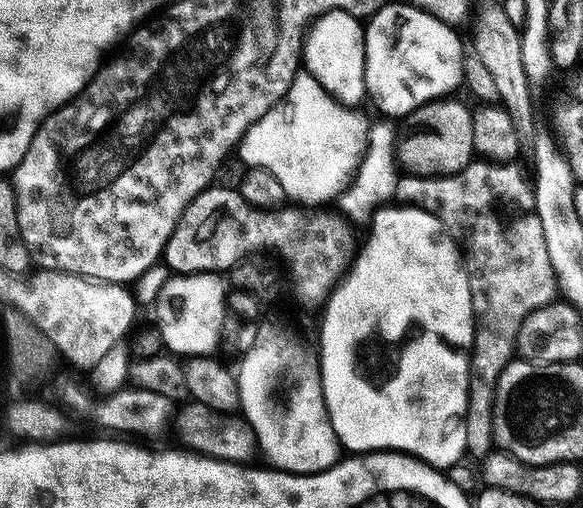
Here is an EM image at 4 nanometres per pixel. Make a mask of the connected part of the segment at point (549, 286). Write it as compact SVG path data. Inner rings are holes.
M482 158L466 164L452 176L400 175L395 187L395 200L400 205L423 208L443 223L445 230L459 246L469 278L469 290L475 311L475 337L471 343L469 363L469 398L465 414L465 442L467 452L476 458L488 456L493 451L493 402L495 387L501 378L501 370L516 355L515 339L521 322L541 306L556 299L555 271L549 266L549 250L545 250L545 233L541 230L541 218L535 209L535 189L532 181L523 177L518 163L496 164Z

